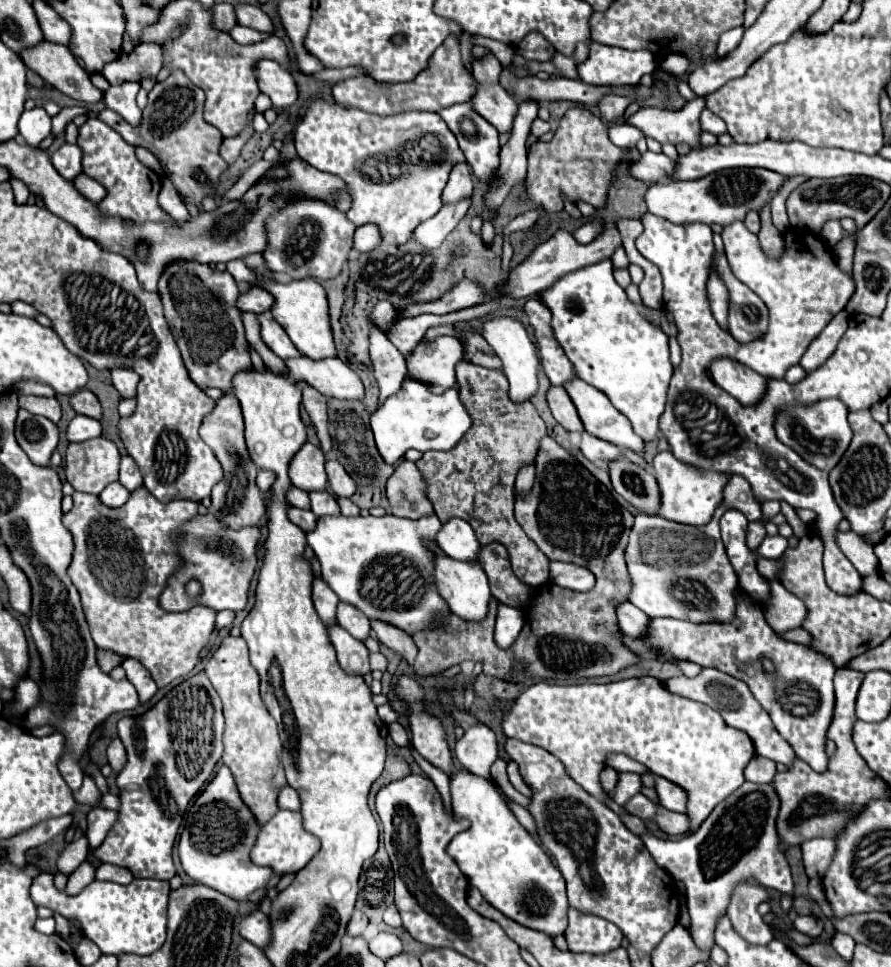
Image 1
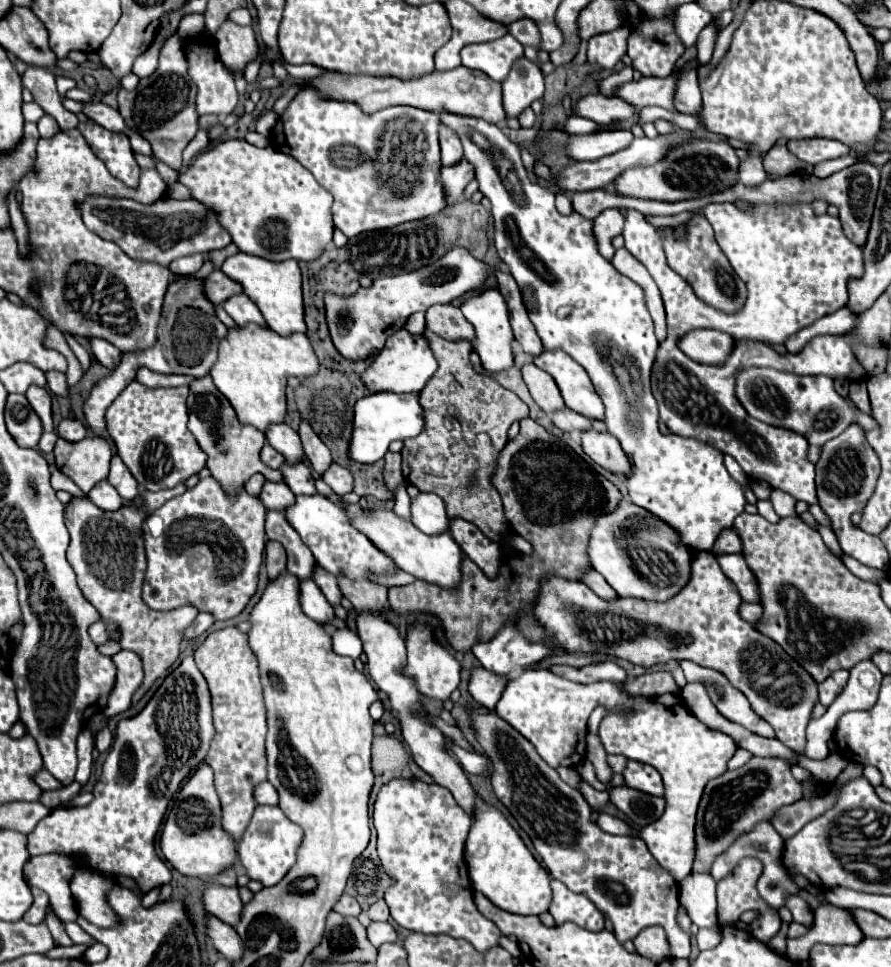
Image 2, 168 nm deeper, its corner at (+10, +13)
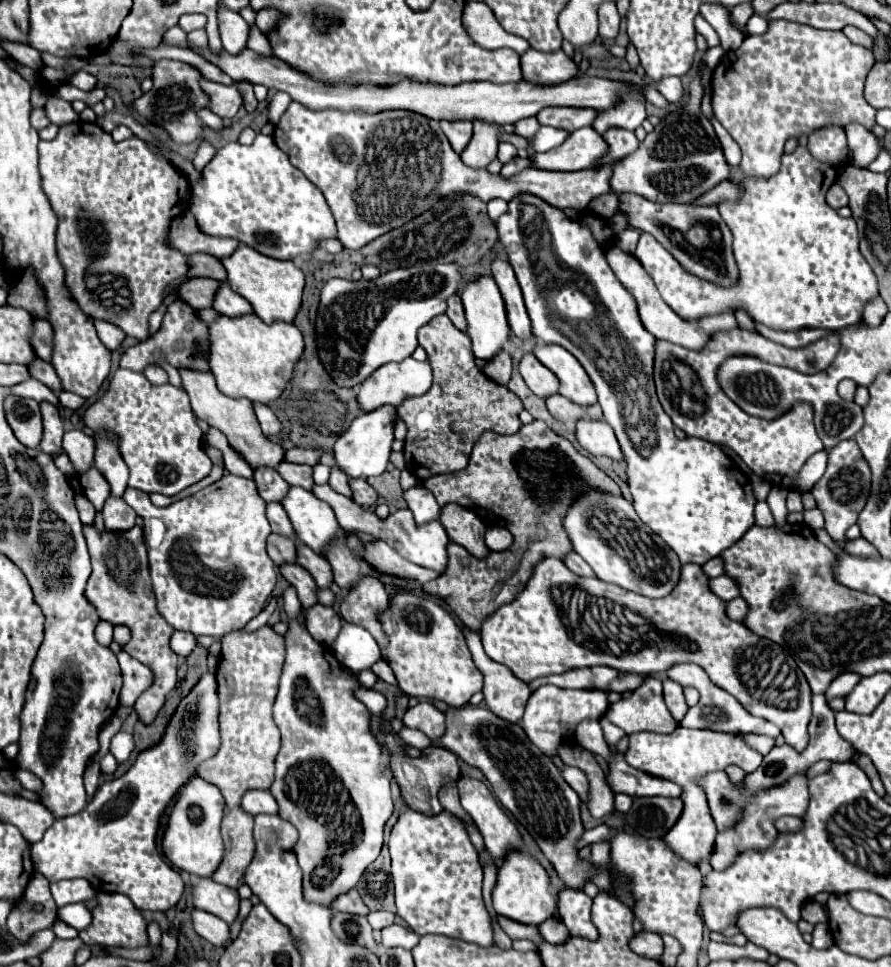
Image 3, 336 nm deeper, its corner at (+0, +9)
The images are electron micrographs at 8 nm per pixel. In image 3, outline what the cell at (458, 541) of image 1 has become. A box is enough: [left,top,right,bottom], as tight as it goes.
[403,485,441,525]

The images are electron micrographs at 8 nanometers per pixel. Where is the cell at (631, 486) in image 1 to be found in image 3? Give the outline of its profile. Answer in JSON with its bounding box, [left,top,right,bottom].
[577,417,623,461]

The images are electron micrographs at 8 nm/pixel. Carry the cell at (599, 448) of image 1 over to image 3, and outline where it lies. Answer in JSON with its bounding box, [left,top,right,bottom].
[545,393,585,421]

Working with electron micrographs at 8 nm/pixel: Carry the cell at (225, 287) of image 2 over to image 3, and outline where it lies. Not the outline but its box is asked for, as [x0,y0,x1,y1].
[177,279,219,311]

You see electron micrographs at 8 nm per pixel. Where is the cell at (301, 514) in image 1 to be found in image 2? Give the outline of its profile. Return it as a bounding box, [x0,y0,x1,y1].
[261,481,295,511]

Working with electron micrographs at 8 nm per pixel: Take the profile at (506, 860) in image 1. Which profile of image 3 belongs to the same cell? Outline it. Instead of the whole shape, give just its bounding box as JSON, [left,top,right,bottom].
[493,851,555,925]

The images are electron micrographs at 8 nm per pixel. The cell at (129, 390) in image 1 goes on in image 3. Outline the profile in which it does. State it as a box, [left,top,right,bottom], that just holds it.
[95,319,125,351]

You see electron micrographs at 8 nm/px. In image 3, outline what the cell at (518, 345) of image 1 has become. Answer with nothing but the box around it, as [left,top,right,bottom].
[461,275,509,359]

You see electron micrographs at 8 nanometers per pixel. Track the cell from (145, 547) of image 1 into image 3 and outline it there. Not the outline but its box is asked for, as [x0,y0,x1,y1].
[83,527,179,723]

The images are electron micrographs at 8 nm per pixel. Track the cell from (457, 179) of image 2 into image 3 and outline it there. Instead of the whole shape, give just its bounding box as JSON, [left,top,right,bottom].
[461,119,499,169]

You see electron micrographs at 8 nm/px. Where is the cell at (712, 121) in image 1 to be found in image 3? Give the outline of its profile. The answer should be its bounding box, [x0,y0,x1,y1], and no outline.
[655,77,683,103]

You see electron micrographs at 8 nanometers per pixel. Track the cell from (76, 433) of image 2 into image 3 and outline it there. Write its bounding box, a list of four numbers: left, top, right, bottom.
[63,431,95,479]

